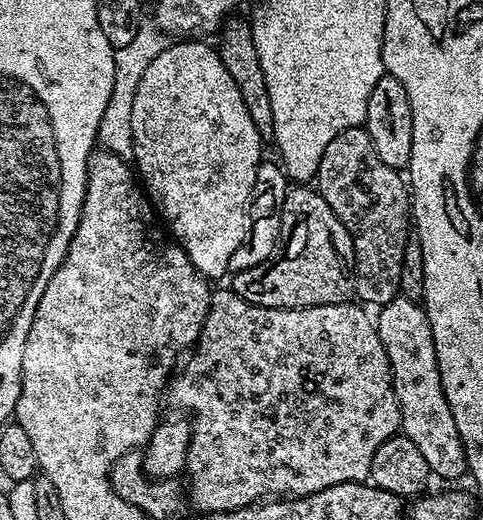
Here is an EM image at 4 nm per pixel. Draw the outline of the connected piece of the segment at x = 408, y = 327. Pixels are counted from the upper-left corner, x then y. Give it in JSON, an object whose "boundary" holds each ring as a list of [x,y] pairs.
{"boundary":[[[399,294],[395,300],[381,305],[379,316],[376,316],[380,342],[384,342],[384,350],[392,366],[394,393],[402,415],[401,431],[416,444],[424,454],[431,473],[437,476],[458,476],[467,471],[466,451],[460,438],[460,430],[456,430],[456,418],[452,418],[452,410],[448,406],[448,398],[444,398],[444,390],[440,382],[440,370],[436,362],[436,342],[432,342],[432,326],[426,317],[425,307],[417,300]]]}

